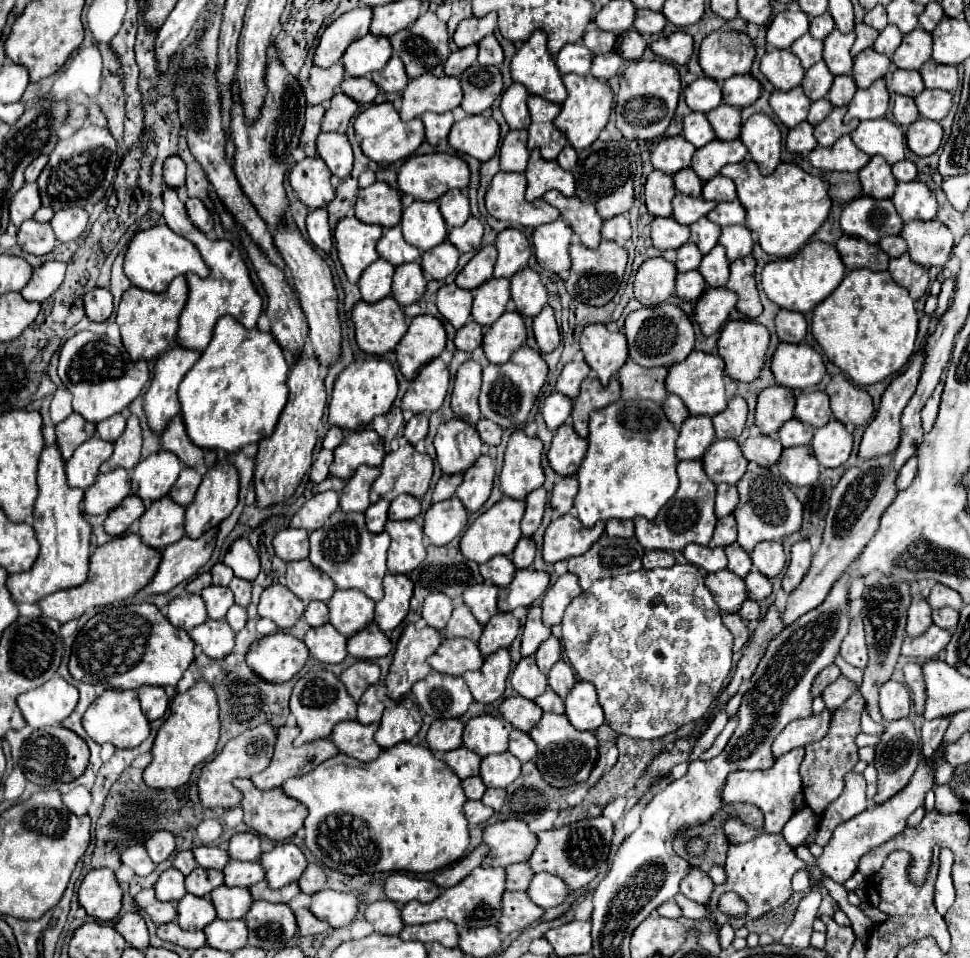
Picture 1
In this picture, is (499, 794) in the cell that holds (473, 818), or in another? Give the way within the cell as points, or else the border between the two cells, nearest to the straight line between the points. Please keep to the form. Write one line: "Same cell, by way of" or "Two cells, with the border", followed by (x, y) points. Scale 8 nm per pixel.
Two cells, with the border (482, 800), (488, 807), (492, 807), (492, 809), (497, 814)

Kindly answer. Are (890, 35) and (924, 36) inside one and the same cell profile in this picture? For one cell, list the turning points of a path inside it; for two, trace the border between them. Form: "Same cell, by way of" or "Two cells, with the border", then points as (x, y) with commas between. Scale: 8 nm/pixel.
Two cells, with the border (891, 58), (892, 55), (896, 52), (896, 49), (900, 46), (900, 43), (903, 39), (903, 34)

